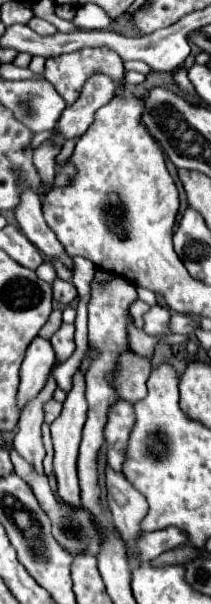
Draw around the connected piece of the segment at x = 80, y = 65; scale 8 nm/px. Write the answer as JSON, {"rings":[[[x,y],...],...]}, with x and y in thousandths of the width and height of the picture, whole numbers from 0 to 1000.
{"rings":[[[403,79],[346,89],[223,96],[204,123],[308,162],[318,175],[336,175],[365,166],[365,156],[403,139],[403,129],[422,129],[422,123],[450,119],[517,123],[545,132],[583,132],[583,99],[517,79]]]}

